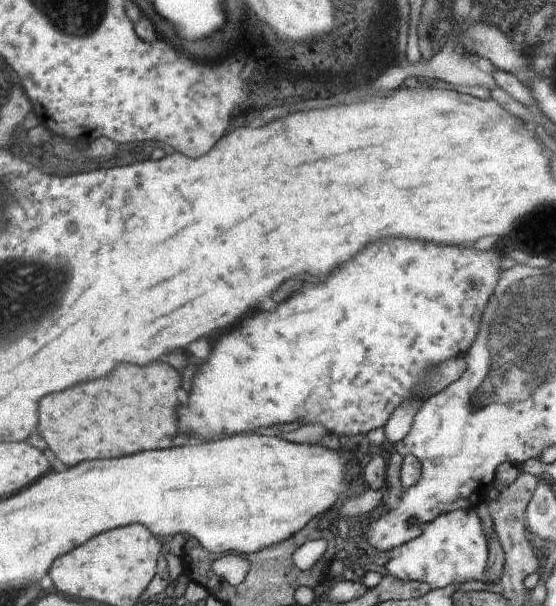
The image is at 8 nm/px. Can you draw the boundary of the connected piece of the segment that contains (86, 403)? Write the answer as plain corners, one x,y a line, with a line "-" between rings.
153,361
145,367
135,365
119,365
109,373
109,377
101,377
97,381
85,381
85,385
77,385
77,389
65,389
61,393
53,393
41,401
41,429
45,433
45,441
49,449
57,455
61,463
73,467
85,459
93,457
121,457
133,455
147,449
167,449
171,447
171,439
177,433
177,387
181,383
179,373
165,363

